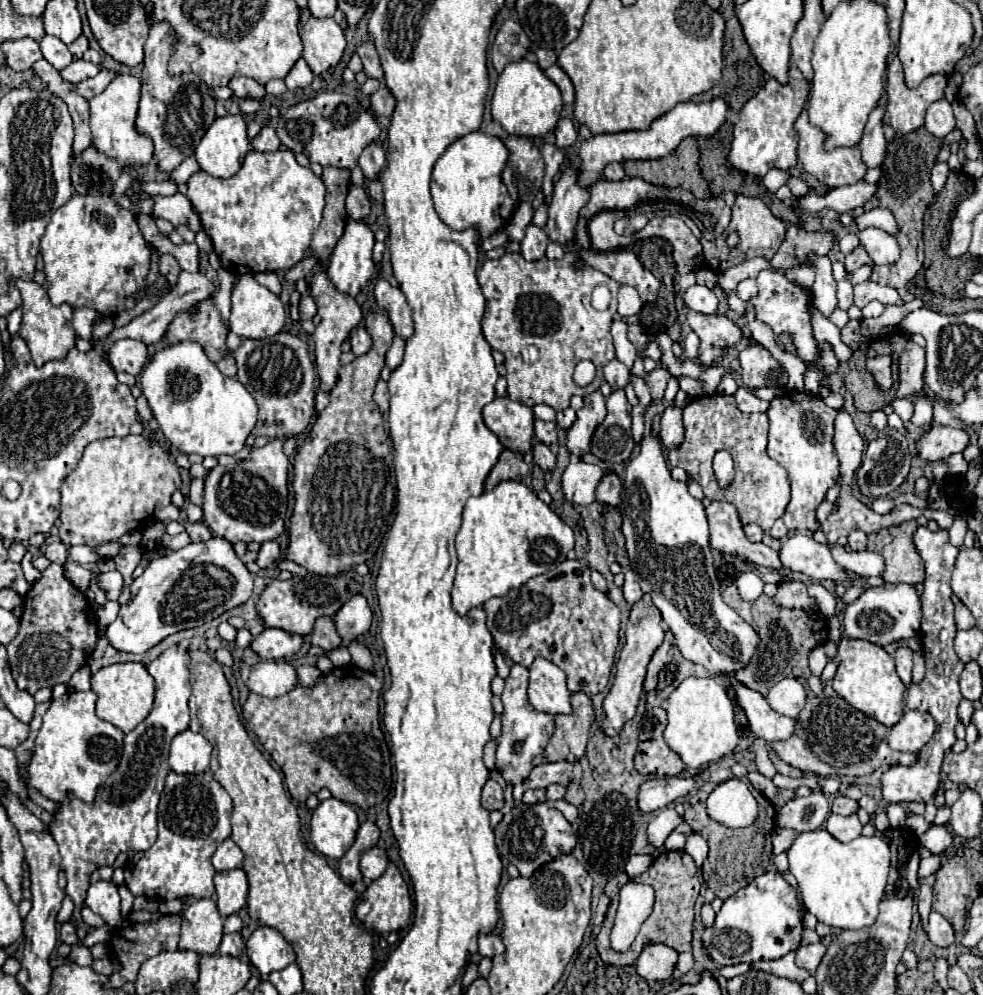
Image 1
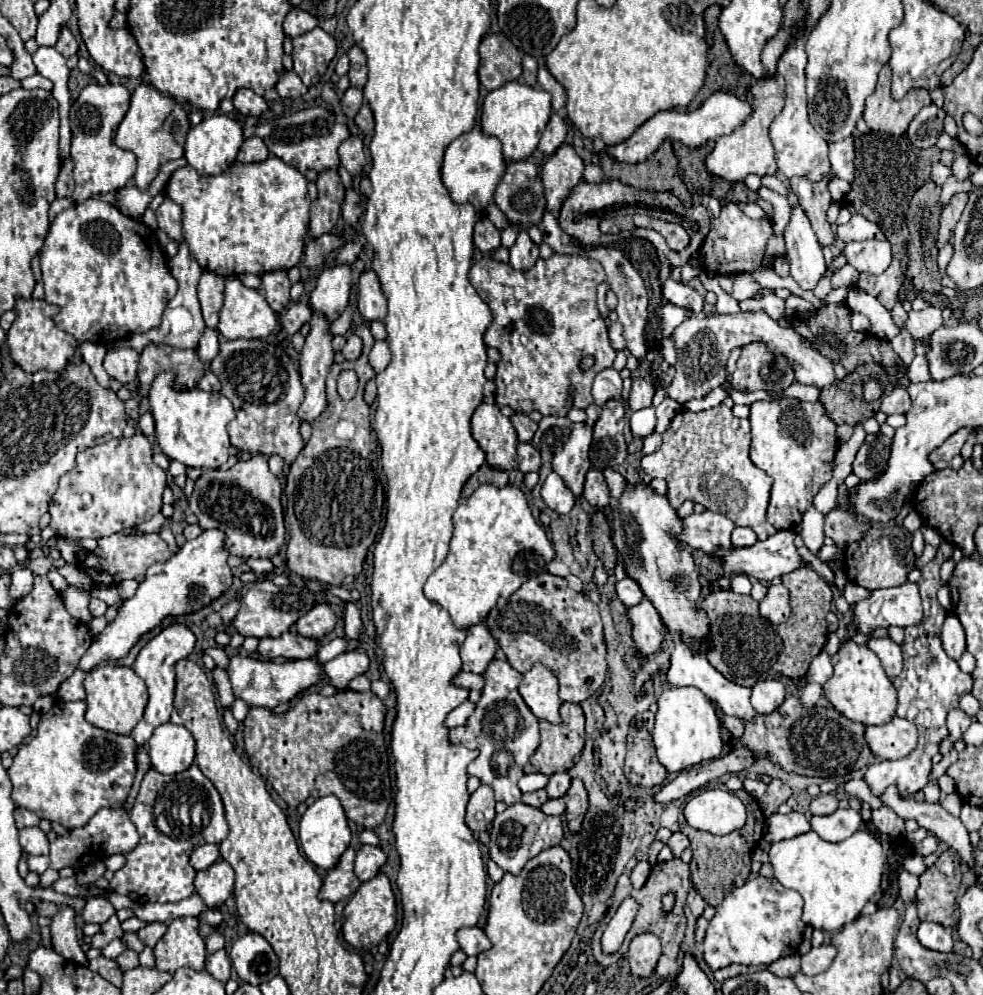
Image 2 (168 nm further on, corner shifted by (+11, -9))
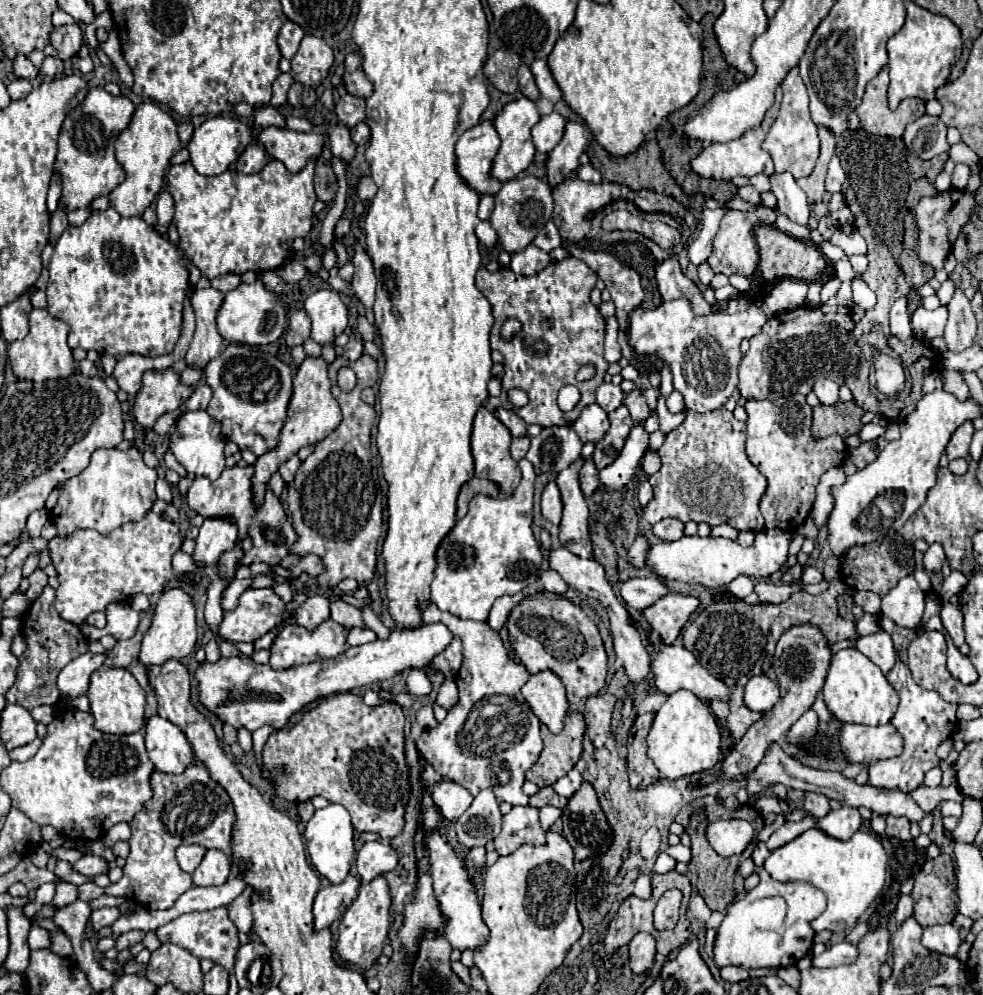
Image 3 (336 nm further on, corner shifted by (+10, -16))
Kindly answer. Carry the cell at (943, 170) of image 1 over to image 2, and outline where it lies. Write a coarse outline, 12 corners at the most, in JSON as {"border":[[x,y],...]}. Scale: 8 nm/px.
{"border":[[935,163],[931,181],[943,185],[951,169],[943,163]]}

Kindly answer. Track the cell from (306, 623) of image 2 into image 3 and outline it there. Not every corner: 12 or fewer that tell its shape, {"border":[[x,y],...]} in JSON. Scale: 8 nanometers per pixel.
{"border":[[308,596],[294,612],[296,624],[316,628],[330,618],[330,600]]}

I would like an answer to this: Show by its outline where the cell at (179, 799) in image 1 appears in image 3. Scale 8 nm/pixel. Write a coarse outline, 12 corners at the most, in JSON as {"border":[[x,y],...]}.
{"border":[[204,766],[156,770],[104,894],[166,910],[192,888],[180,844],[226,848],[234,806]]}

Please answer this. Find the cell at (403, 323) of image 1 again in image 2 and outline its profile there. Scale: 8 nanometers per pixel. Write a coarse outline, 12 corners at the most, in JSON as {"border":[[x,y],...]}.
{"border":[[373,269],[359,277],[359,313],[383,321],[387,301]]}

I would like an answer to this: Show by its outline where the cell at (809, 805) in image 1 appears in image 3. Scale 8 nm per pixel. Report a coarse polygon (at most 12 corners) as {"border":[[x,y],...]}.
{"border":[[812,816],[802,822],[786,822],[768,838],[768,850],[792,842],[814,828]]}

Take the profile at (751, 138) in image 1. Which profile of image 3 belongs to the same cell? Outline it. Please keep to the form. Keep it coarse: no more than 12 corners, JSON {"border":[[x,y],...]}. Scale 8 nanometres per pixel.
{"border":[[782,90],[760,128],[710,144],[692,160],[702,178],[772,176],[762,142],[778,116]]}

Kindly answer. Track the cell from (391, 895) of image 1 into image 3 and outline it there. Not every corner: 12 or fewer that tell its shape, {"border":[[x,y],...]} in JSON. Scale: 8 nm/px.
{"border":[[384,876],[360,886],[340,920],[336,950],[368,970],[390,930]]}

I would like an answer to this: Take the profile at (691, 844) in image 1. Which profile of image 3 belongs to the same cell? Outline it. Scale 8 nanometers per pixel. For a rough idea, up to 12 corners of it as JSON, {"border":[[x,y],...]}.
{"border":[[682,844],[668,846],[670,854],[676,862],[692,860],[690,848]]}

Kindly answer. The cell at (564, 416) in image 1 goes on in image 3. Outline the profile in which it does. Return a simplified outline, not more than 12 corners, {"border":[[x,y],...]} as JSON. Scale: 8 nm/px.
{"border":[[572,426],[542,428],[526,458],[536,472],[568,468],[582,450]]}

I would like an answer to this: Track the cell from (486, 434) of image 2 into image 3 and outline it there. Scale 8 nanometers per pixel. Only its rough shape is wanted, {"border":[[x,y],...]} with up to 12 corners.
{"border":[[486,406],[472,428],[474,476],[510,496],[520,468],[512,434]]}

